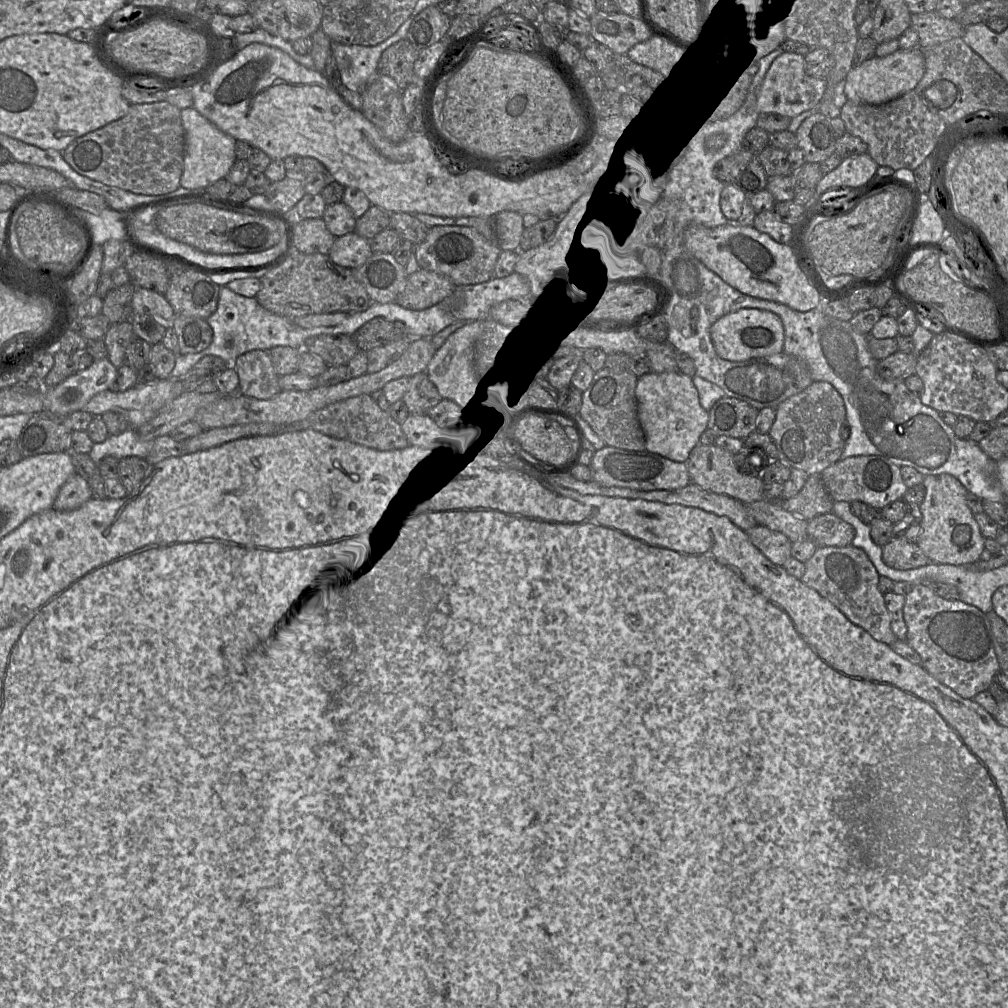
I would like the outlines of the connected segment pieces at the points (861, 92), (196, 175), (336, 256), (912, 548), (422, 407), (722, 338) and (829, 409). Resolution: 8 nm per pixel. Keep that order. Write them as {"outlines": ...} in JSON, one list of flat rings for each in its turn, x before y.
{"outlines":[[[921,47,899,48,888,55,874,55,854,65,845,78,845,94,854,103,881,105,915,89,924,72,925,60]],[[194,107,182,109,181,119,185,130,185,147,180,186,187,189,206,188,225,178,236,162,237,140,221,131]],[[355,232,336,237,329,252,336,264,349,269,362,266,372,254,370,240]],[[892,537,882,547,882,559,887,566,897,570,915,569,930,563,920,547,905,537]],[[426,372,410,378,409,388,402,399,411,414,426,414,443,400]],[[742,308,719,318,710,327,710,337,717,355,725,360,741,362,784,351,784,328,781,318,768,310]],[[813,381,802,392,781,402,769,431,778,449,778,460,791,469,820,475,828,466,841,459,845,441,840,430,846,421,846,411,839,392,828,382]]]}

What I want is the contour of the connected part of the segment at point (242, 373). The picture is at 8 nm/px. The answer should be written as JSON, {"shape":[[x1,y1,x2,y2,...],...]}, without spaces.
{"shape":[[252,350,240,355,234,362,239,376,238,393,256,399,269,399,282,390,269,351]]}

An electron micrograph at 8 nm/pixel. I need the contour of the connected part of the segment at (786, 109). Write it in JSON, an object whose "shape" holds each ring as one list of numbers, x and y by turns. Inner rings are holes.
{"shape":[[783,50,774,58,763,79,755,89,755,110,759,114,776,113,793,118,818,105,826,88,826,78,816,78,806,72,805,55]]}

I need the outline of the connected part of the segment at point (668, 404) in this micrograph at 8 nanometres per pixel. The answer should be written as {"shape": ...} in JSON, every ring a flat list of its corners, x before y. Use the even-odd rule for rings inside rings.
{"shape":[[680,371,648,372,638,378,636,400,645,433,646,450,675,462,686,462,700,436,708,428,709,411,699,402,692,377]]}

